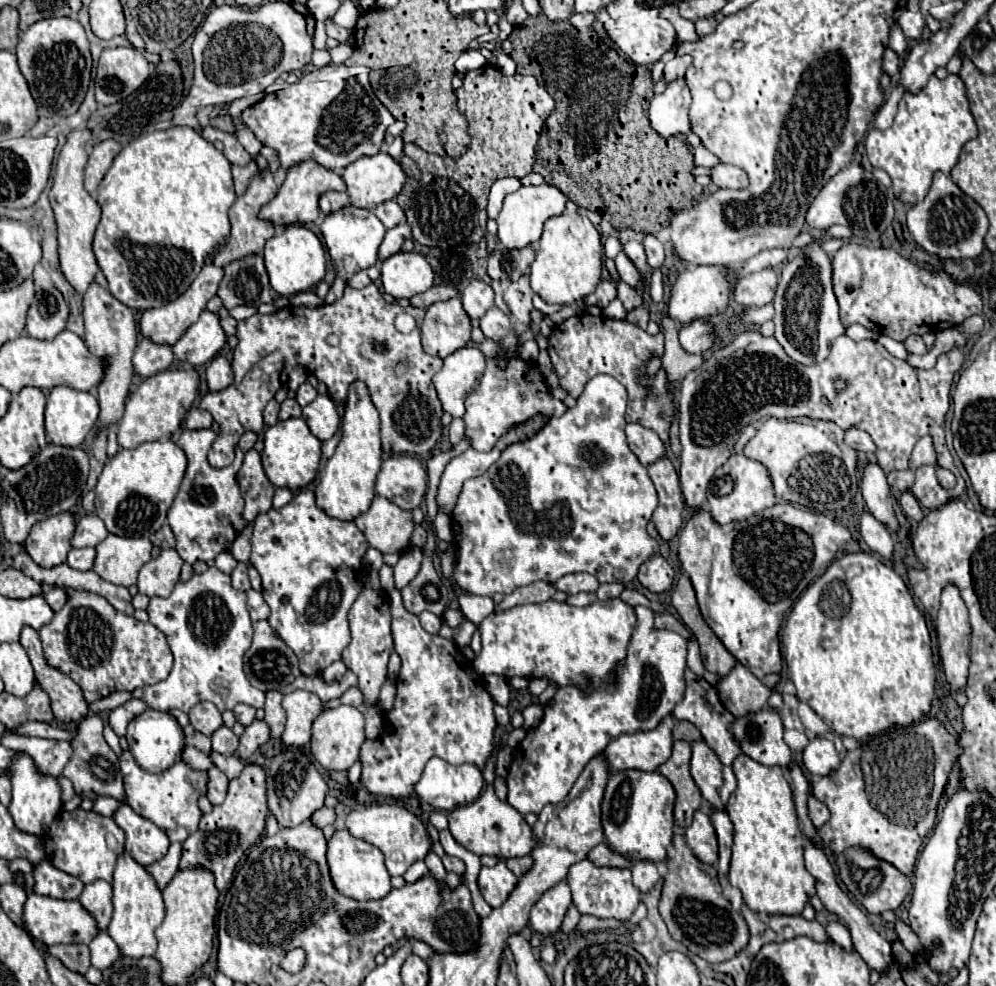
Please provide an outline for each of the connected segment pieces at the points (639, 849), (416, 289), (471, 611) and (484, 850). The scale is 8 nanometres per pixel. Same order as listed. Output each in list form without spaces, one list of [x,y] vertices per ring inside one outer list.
[[[620,770],[618,774],[610,774],[606,792],[604,792],[604,802],[602,802],[602,826],[606,840],[612,850],[624,854],[630,860],[642,858],[642,860],[666,860],[666,848],[672,844],[672,828],[674,828],[674,802],[676,802],[676,792],[672,784],[660,774],[660,772],[644,772],[644,770]]]
[[[398,252],[382,262],[384,292],[394,298],[410,298],[426,292],[434,284],[434,272],[422,254]]]
[[[452,584],[452,588],[454,588],[454,594],[456,594],[456,598],[458,598],[458,604],[460,604],[462,614],[464,614],[468,620],[472,620],[474,624],[482,622],[482,618],[486,618],[486,616],[494,610],[494,602],[492,602],[490,596],[480,596],[480,598],[476,598],[474,594],[462,592],[456,584]]]
[[[496,754],[488,760],[484,770],[484,778],[488,782],[486,792],[476,802],[460,806],[460,810],[452,810],[448,814],[448,830],[462,846],[466,846],[470,852],[478,856],[488,854],[488,856],[498,856],[502,860],[528,856],[534,850],[534,846],[538,846],[538,840],[532,836],[532,826],[524,820],[524,816],[518,810],[514,810],[508,802],[500,802],[498,796],[494,794],[494,786],[492,786],[494,762],[496,762]]]

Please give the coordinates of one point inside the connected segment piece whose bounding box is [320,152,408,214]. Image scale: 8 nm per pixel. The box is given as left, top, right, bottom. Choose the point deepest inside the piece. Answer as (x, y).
(371, 180)

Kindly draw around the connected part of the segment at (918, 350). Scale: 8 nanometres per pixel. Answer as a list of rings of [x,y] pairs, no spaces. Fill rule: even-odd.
[[[910,336],[910,338],[904,342],[904,346],[906,346],[906,350],[912,352],[912,354],[926,354],[926,352],[928,352],[928,348],[926,348],[926,344],[924,344],[924,340],[922,340],[920,336]]]

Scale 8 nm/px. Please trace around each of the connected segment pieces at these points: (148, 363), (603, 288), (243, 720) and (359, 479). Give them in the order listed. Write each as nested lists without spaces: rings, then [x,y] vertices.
[[[140,338],[136,354],[132,358],[134,372],[148,378],[166,370],[174,360],[170,344],[156,344],[150,338]]]
[[[606,280],[606,282],[600,282],[596,292],[594,292],[594,298],[596,298],[596,304],[598,306],[606,306],[608,302],[612,302],[616,298],[616,288],[614,288],[614,282],[612,280]]]
[[[238,704],[238,706],[234,706],[234,716],[236,716],[236,722],[240,722],[242,726],[250,726],[252,722],[254,722],[254,712],[256,712],[256,708],[252,708],[252,706],[248,706],[248,704]]]
[[[352,382],[344,404],[344,416],[340,420],[342,438],[334,456],[324,466],[324,476],[316,484],[316,504],[330,516],[340,520],[354,520],[358,514],[370,508],[374,498],[374,482],[382,464],[380,446],[380,418],[370,400],[368,386],[364,382]]]

